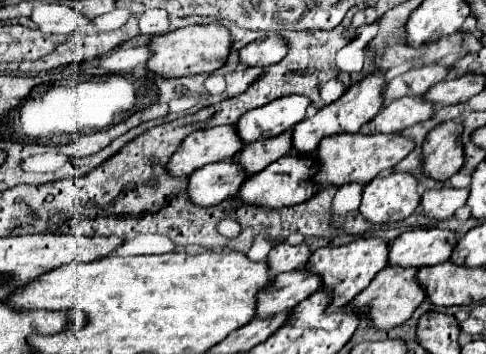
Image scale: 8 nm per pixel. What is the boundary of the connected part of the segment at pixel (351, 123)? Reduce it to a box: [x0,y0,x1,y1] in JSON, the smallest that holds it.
[292,72,384,156]

